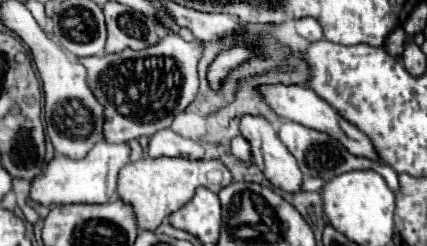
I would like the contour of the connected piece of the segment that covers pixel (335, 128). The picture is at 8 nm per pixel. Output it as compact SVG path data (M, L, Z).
M261 84L257 88L257 94L263 98L263 102L277 112L279 116L293 120L297 124L303 124L307 128L315 128L319 132L327 132L329 136L335 136L335 140L339 140L351 154L355 156L365 156L365 158L377 158L375 148L371 144L371 140L359 132L359 128L355 128L351 122L347 122L345 118L341 118L325 100L321 100L311 88L303 86L303 84Z

